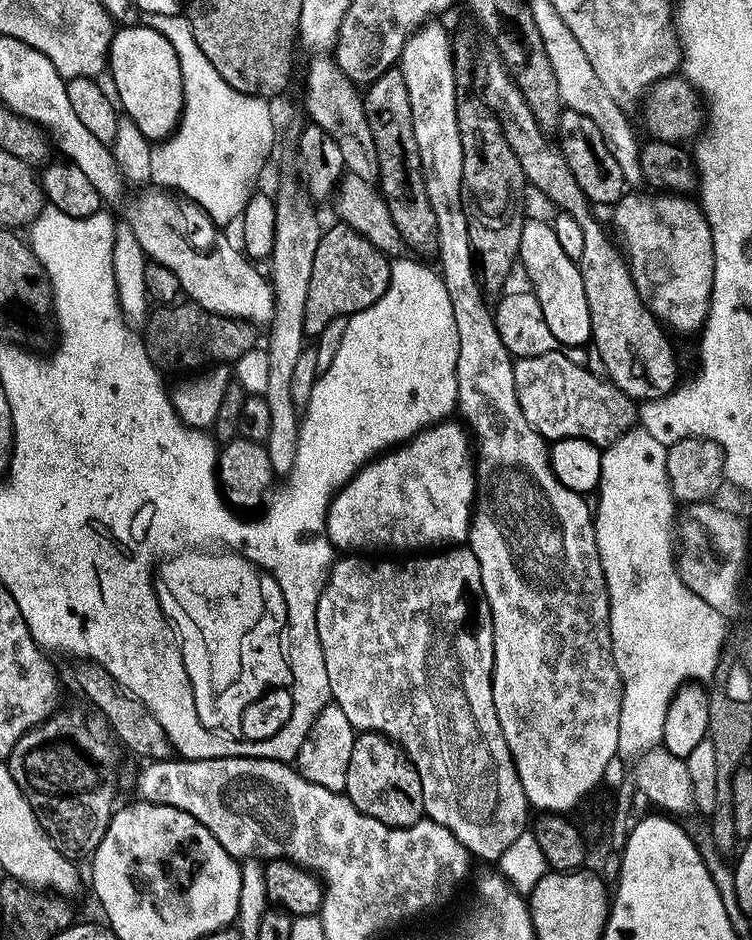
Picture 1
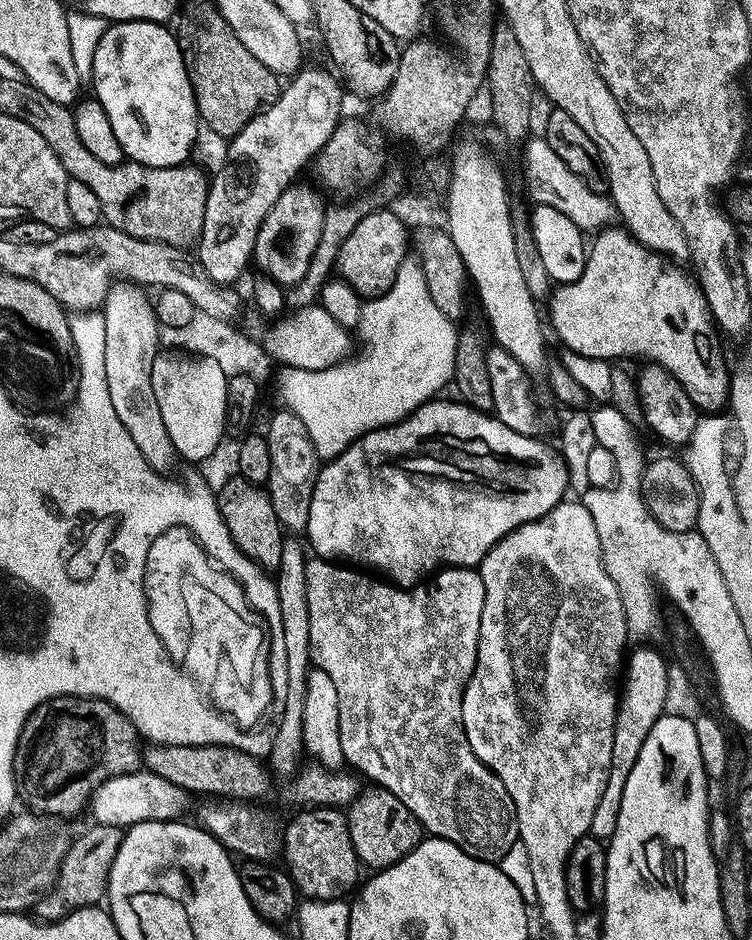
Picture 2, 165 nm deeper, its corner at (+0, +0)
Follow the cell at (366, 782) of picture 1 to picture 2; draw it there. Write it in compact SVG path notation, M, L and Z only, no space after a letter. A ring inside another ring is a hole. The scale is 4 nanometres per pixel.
M368 786L360 795L347 805L348 829L356 857L361 865L372 867L372 870L388 868L406 854L415 850L420 841L425 839L424 827L410 814L410 810L390 790L379 786Z

